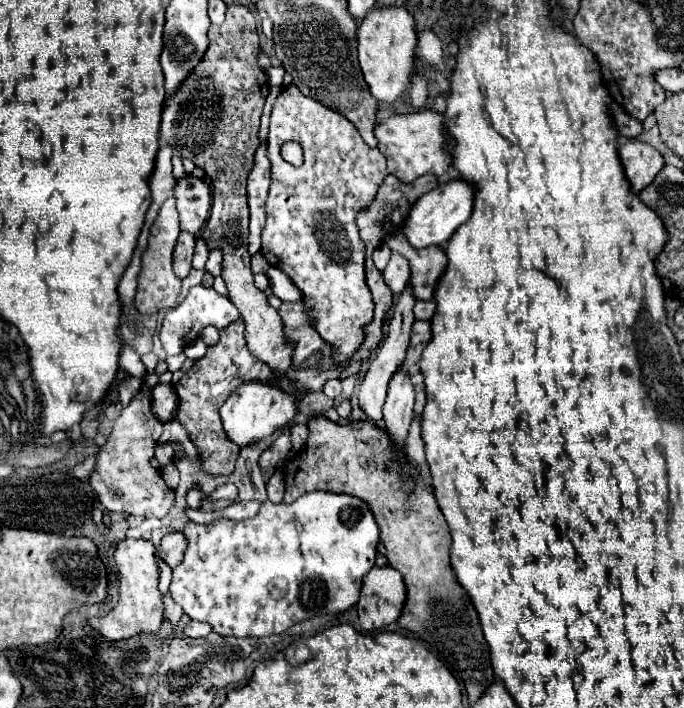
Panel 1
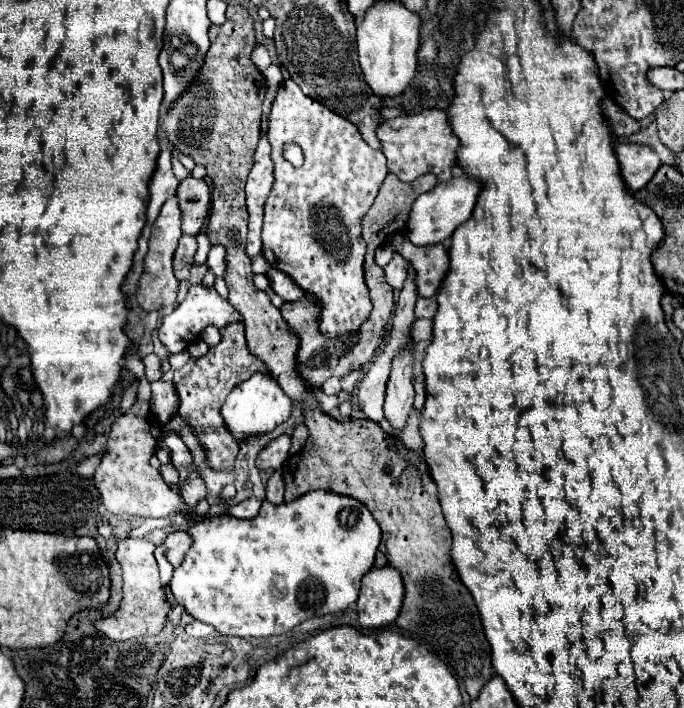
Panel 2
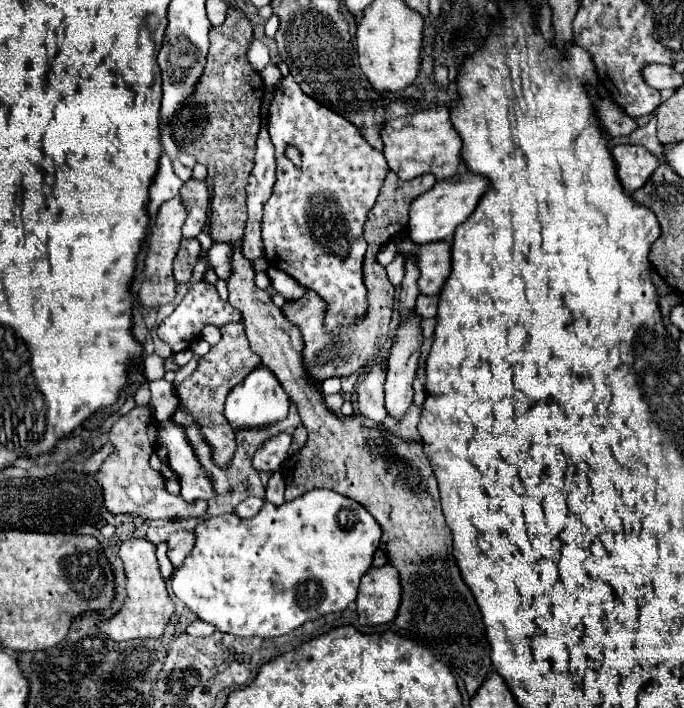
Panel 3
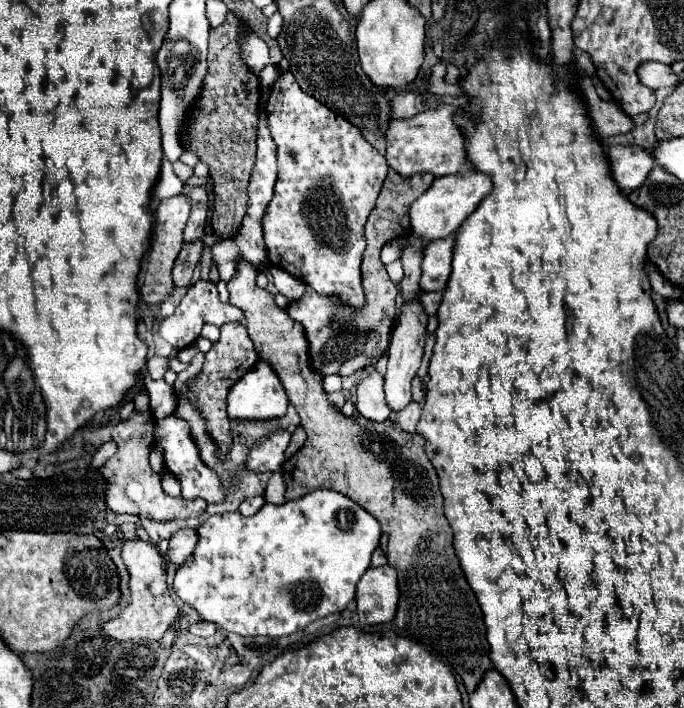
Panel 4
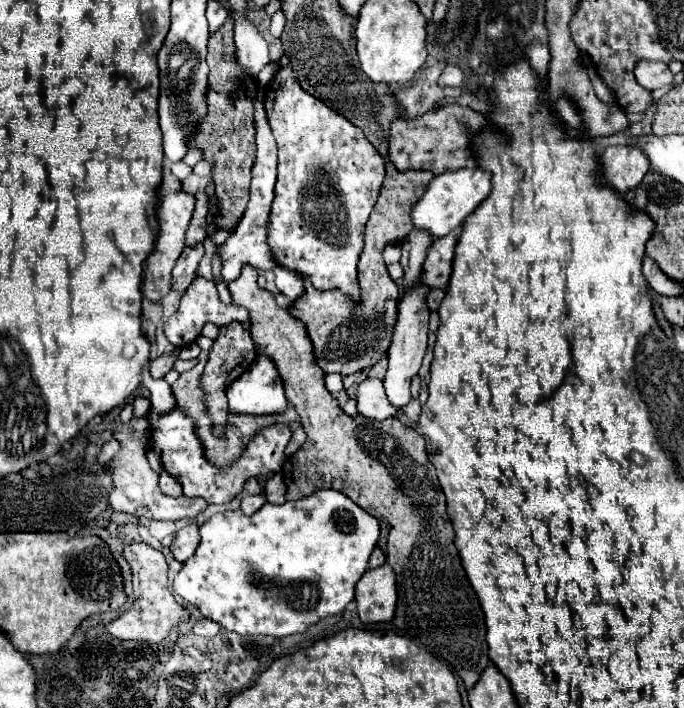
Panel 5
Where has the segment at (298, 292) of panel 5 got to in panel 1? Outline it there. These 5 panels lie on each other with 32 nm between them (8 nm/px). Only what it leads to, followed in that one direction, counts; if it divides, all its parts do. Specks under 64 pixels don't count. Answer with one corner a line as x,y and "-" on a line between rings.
268,268
266,272
272,292
276,298
280,298
282,302
298,302
300,300
300,292
296,292
296,286
288,280
288,276
284,276
284,272
276,270
276,268

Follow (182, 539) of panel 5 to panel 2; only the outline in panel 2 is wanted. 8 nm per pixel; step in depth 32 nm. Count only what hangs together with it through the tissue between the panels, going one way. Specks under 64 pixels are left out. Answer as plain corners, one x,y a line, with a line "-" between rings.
176,530
168,534
162,542
166,560
172,566
180,566
180,560
184,560
184,552
188,552
188,544
192,544
192,540
188,540
188,534
184,530

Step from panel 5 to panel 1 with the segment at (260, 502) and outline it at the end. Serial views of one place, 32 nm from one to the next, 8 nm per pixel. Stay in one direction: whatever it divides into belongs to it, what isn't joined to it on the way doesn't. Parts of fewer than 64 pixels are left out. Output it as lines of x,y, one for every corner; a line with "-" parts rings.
250,500
250,502
234,502
226,510
214,512
216,518
230,518
230,520
244,520
244,518
254,518
258,514
260,502

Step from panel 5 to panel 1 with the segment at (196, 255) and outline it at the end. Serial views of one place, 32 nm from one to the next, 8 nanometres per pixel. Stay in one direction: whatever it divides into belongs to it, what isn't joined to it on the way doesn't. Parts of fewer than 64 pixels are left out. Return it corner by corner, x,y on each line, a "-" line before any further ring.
180,232
178,242
174,246
174,256
172,256
174,272
180,278
186,278
192,268
190,262
192,262
192,254
194,254
194,244
196,244
196,238
190,232

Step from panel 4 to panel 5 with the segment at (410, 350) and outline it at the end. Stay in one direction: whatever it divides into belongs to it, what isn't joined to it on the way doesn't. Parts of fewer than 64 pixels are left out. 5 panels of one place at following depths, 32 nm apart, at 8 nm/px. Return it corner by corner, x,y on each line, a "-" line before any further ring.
420,284
420,288
416,288
416,296
404,296
400,302
400,310
398,310
398,322
394,326
394,336
392,336
392,344
388,348
388,372
384,376
384,388
386,388
386,396
388,402
396,408
402,408
410,402
410,380
414,374
418,374
422,358
426,354
426,340
428,340
428,318
430,312
424,304
424,296
428,294
428,288
424,288

